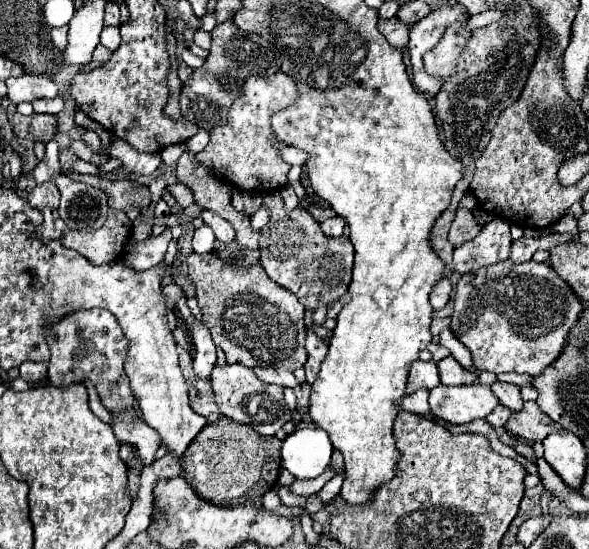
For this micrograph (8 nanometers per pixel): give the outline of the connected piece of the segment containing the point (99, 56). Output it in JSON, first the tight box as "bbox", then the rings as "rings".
{"bbox":[80,44,112,72],"rings":[[[99,44],[93,53],[91,62],[81,66],[80,69],[82,72],[88,72],[94,69],[95,67],[101,65],[102,63],[108,61],[111,58],[111,55],[112,53],[109,49]]]}

